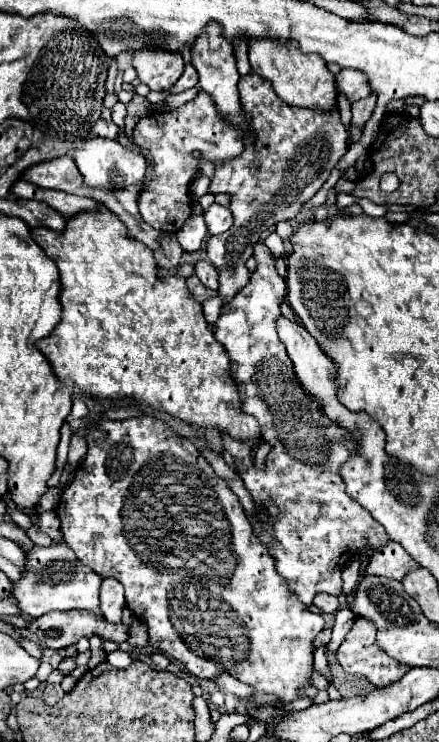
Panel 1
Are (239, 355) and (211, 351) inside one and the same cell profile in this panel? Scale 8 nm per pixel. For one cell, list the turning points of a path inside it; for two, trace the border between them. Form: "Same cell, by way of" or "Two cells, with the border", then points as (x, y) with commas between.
Two cells, with the border (211, 326), (216, 341), (223, 345), (225, 352), (228, 354), (230, 373), (234, 381), (236, 381), (236, 385), (238, 385), (242, 410)

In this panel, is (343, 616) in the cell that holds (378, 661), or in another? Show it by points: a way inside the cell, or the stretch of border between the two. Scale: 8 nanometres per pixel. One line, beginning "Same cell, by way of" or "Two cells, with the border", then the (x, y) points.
Two cells, with the border (335, 653), (344, 642), (346, 635), (352, 630), (357, 616)

